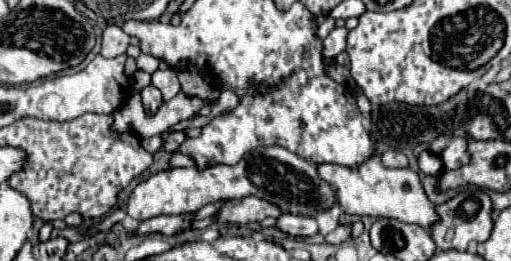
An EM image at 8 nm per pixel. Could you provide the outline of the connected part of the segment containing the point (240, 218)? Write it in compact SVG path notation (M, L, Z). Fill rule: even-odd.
M246 196L246 200L230 200L216 214L216 222L220 224L250 224L262 222L268 216L280 216L280 210L256 196Z

